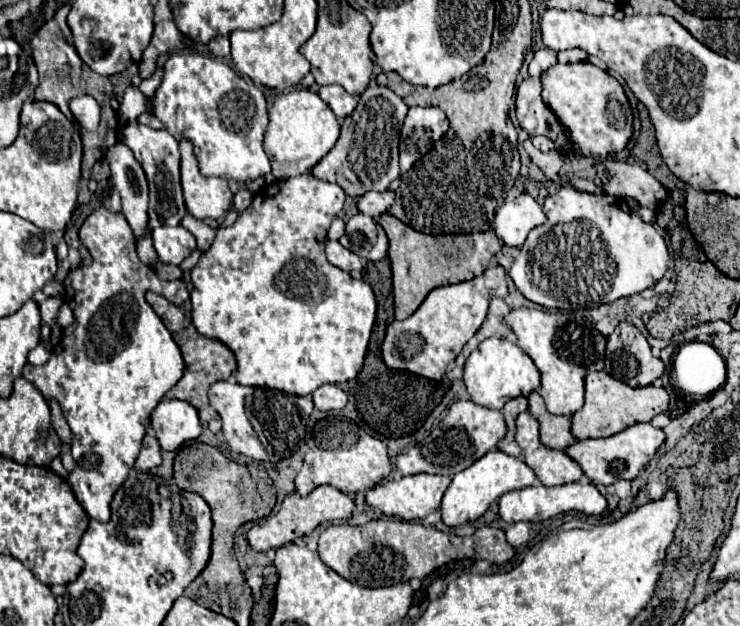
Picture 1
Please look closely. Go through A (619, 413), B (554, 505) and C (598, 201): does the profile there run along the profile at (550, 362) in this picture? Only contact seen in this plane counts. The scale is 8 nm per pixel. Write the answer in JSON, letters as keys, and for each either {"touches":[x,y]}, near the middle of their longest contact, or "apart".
{"A":{"touches":[584,390]},"B":"apart","C":{"touches":[568,311]}}

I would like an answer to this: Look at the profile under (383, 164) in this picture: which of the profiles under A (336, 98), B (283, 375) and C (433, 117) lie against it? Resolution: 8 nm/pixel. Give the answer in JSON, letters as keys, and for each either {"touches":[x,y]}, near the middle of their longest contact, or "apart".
{"A":{"touches":[356,106]},"B":{"touches":[331,182]},"C":{"touches":[398,141]}}

